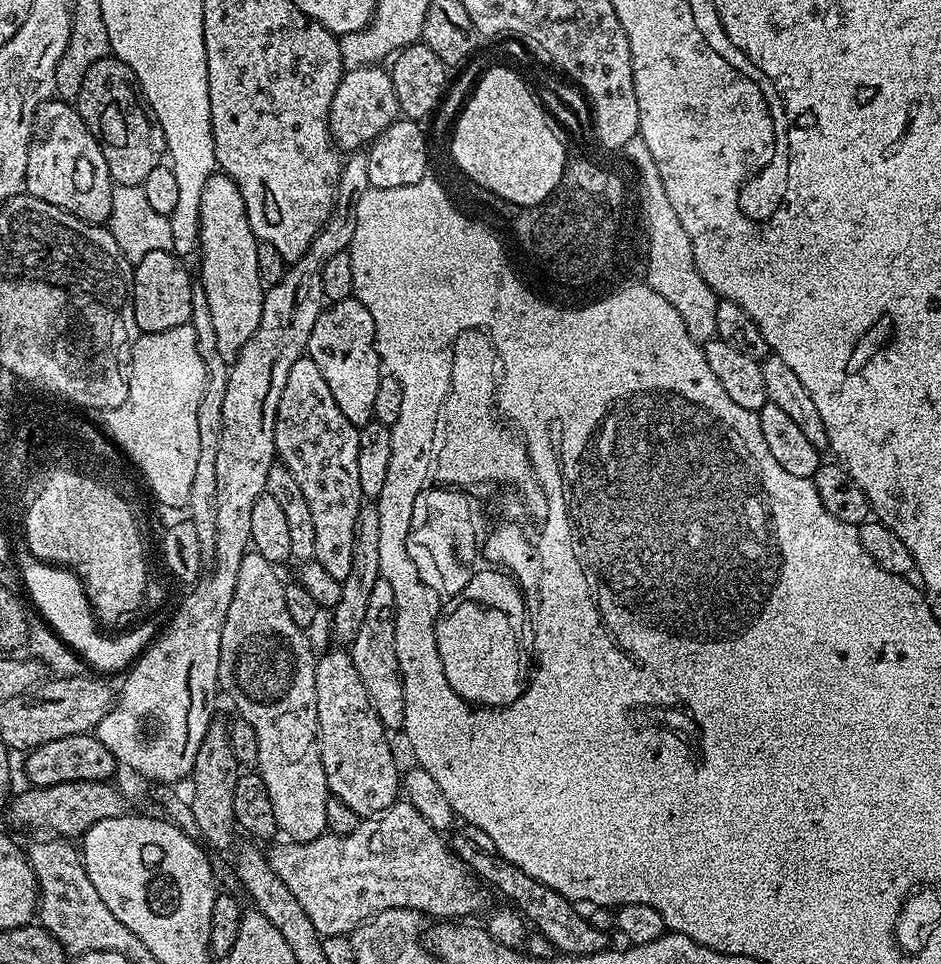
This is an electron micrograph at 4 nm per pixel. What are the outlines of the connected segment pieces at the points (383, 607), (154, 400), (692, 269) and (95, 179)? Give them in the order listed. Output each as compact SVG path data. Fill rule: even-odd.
M379 580L374 582L374 591L370 593L370 602L366 605L366 618L362 618L362 626L358 626L358 634L350 642L350 651L354 670L358 670L358 678L366 686L366 694L370 694L370 702L389 733L399 733L404 726L406 702L402 690L402 678L398 666L398 654L394 650L394 589L390 582Z
M191 322L174 326L174 330L145 332L136 347L135 372L132 376L132 392L124 408L103 413L103 431L108 440L120 440L125 449L136 457L137 463L148 472L160 499L170 504L180 504L193 483L194 470L198 466L198 402L202 402L202 390L206 390L206 366L202 366L202 354L198 354L196 331Z
M638 134L630 138L630 142L622 152L632 152L633 159L638 160L645 173L643 198L647 201L648 216L652 226L652 284L668 297L670 306L678 310L678 318L686 322L686 334L690 334L690 338L694 338L694 342L702 346L716 335L716 318L720 300L716 291L706 286L702 274L698 274L694 262L694 250L690 246L690 234L682 230L682 221L678 219L674 206L670 206L670 198L666 198L666 186L662 186L658 166L654 166L654 158L650 158L650 150L646 142Z
M53 98L43 105L42 116L48 119L48 125L41 136L39 133L31 141L26 158L24 187L27 195L50 202L50 206L58 206L82 218L87 224L107 225L114 181L99 140L88 129L86 122L82 122L71 103Z

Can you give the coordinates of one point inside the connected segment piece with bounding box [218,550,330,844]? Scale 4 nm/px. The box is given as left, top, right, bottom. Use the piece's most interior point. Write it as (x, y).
(266, 666)

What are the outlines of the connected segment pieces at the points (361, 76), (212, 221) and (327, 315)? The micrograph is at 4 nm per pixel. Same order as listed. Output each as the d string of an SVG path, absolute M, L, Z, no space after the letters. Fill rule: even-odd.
M367 64L345 71L328 111L328 125L337 148L348 154L363 149L398 119L401 119L398 94L394 94L392 73L387 67Z
M219 170L212 173L202 190L199 256L198 284L206 294L218 350L224 360L231 362L258 330L266 288L258 274L258 241L250 230L244 199L236 183Z
M355 298L329 303L318 314L314 330L310 330L306 355L318 365L318 370L322 370L322 378L326 378L330 394L334 394L334 402L338 402L338 410L350 418L355 428L365 428L374 418L374 397L382 375L370 310Z

